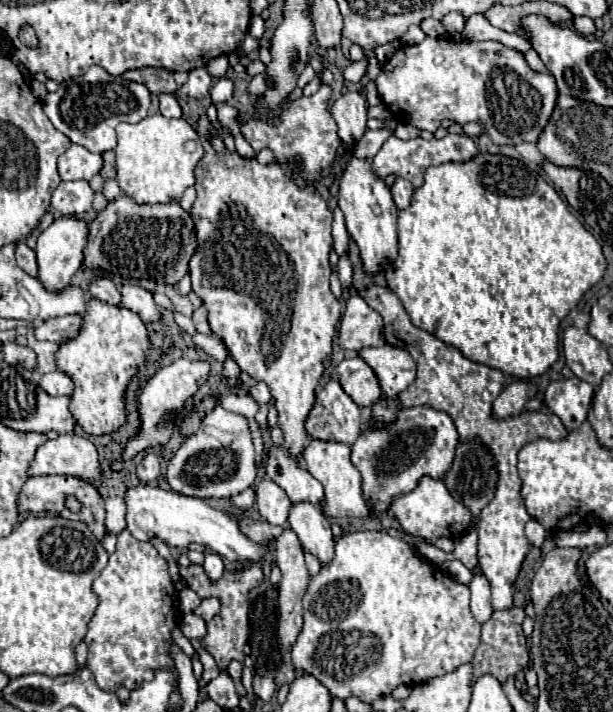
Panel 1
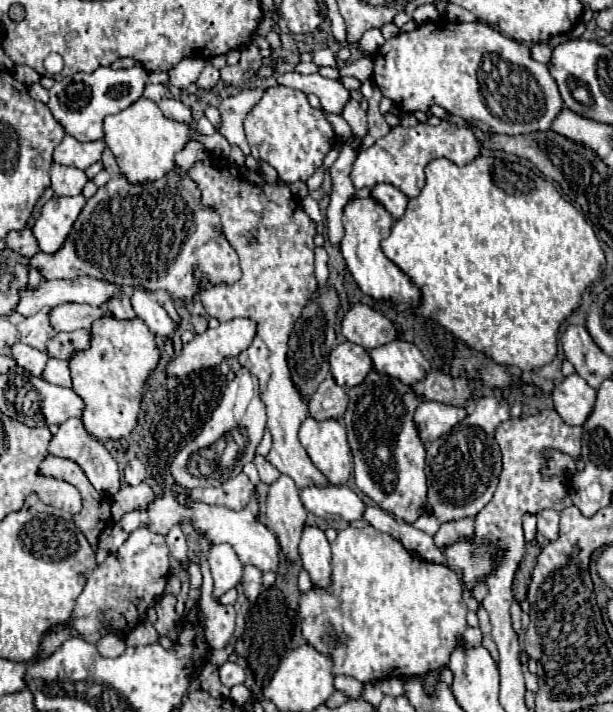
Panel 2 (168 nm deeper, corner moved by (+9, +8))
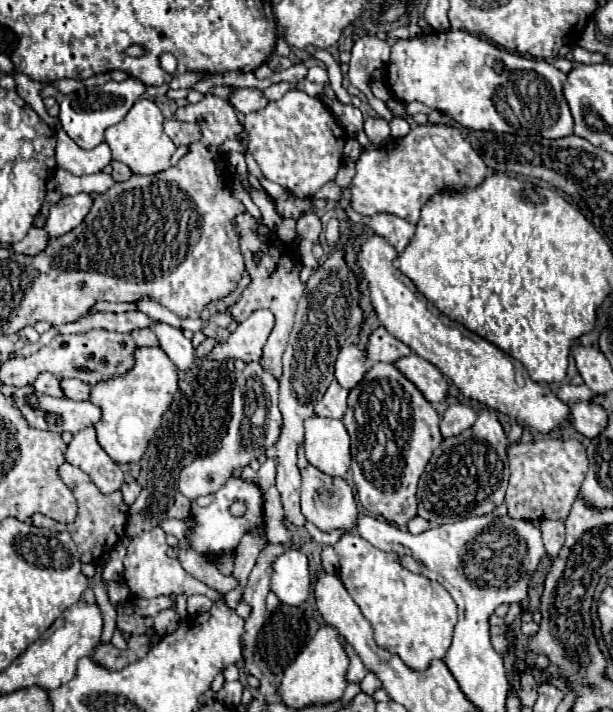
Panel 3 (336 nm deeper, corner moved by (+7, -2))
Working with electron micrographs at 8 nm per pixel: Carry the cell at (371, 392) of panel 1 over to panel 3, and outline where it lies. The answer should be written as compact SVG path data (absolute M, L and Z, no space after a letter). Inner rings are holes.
M343 346L335 362L335 378L345 390L353 390L361 380L365 368L365 354L357 346Z

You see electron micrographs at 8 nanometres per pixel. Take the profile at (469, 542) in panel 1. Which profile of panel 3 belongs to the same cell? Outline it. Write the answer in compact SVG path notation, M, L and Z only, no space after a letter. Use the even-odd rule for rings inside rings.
M483 410L469 430L443 440L433 450L433 456L419 480L419 516L435 526L441 526L447 522L491 514L505 498L507 478L509 470L505 430L493 410Z

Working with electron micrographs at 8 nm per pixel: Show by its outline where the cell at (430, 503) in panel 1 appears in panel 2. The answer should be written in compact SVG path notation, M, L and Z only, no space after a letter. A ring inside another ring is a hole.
M371 370L367 378L347 390L349 406L343 416L353 452L353 478L357 488L397 520L413 524L429 512L425 480L425 446L419 438L413 414L421 398L397 378Z

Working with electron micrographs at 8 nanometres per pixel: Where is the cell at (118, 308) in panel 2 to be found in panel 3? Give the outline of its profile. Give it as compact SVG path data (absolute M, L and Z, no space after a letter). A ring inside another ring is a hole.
M143 328L143 330L133 330L131 338L135 340L137 346L157 346L157 338L153 334L151 328Z

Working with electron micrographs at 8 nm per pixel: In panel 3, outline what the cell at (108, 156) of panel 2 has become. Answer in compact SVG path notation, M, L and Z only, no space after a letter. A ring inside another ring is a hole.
M111 162L111 168L113 168L113 172L111 172L111 176L113 176L113 180L115 182L123 182L123 180L127 180L129 176L131 176L131 170L125 166L125 164L121 164L121 162Z

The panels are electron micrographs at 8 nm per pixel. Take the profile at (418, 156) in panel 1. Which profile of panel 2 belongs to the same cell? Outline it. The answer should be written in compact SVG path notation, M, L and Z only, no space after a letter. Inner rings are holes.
M441 120L437 126L429 126L429 124L417 124L413 128L395 126L387 136L379 138L373 146L357 154L351 170L351 180L357 190L373 188L375 184L387 182L399 188L407 198L417 198L425 186L423 168L431 160L447 158L457 166L465 166L473 162L477 156L479 156L479 142L471 132L471 128L467 126L455 126L447 120Z

